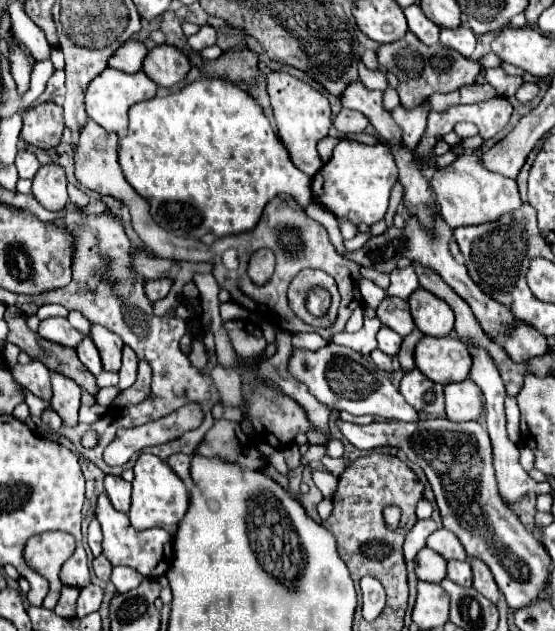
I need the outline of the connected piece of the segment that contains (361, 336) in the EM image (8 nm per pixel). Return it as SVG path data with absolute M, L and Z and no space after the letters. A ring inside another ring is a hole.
M368 316L368 318L364 318L364 326L358 332L354 332L354 334L340 332L332 338L332 342L350 346L352 350L356 350L360 354L370 354L376 348L376 334L378 334L380 326L382 324L380 324L378 316Z

